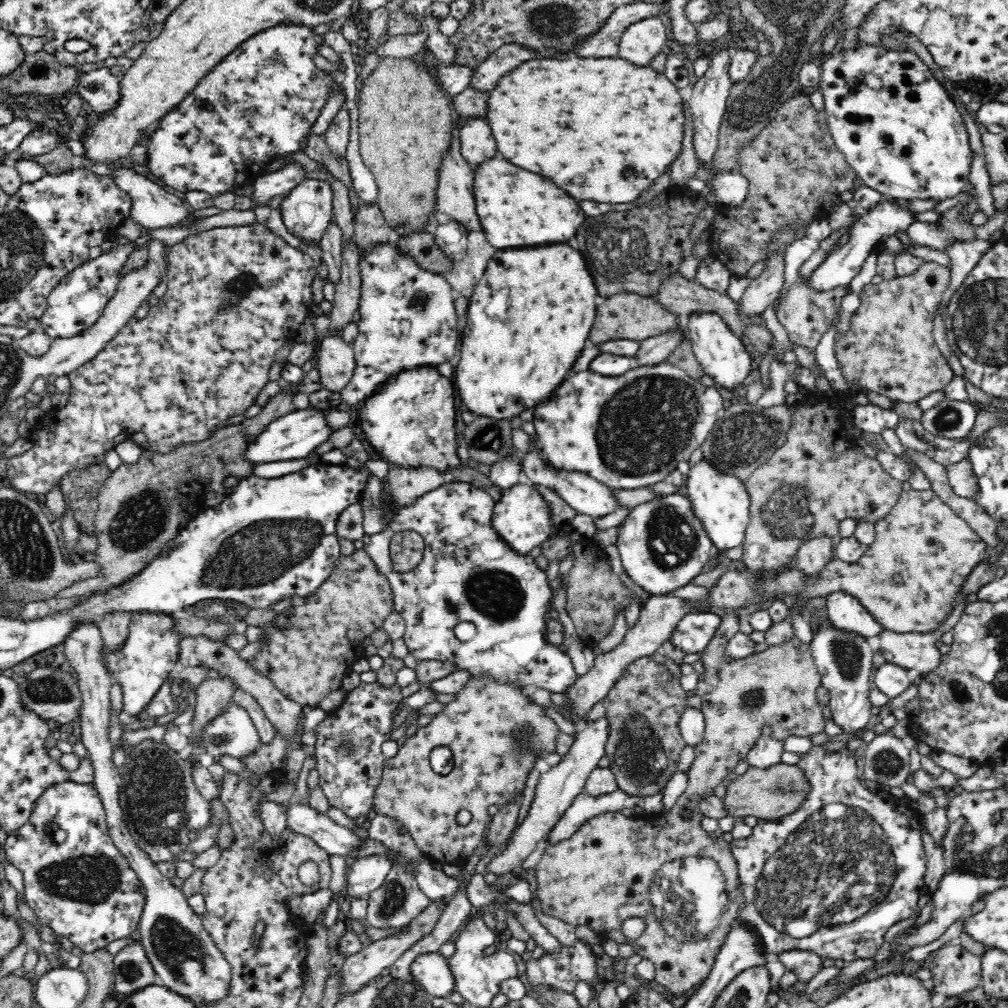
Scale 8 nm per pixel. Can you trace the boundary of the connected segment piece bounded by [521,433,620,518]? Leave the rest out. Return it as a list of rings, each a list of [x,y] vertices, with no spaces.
[[[538,434],[530,435],[529,451],[522,453],[521,471],[525,472],[533,484],[539,484],[556,491],[579,514],[588,514],[591,518],[604,518],[604,516],[614,514],[618,510],[620,501],[618,501],[618,497],[614,493],[616,488],[610,488],[610,486],[591,478],[586,473],[568,473],[553,468],[548,459],[542,458],[541,451]]]

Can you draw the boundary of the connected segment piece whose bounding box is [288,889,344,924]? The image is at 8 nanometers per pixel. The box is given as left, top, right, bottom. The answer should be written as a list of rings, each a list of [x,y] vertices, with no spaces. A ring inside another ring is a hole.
[[[330,889],[318,890],[314,894],[306,894],[306,896],[288,900],[288,909],[292,914],[302,918],[308,924],[316,923],[316,920],[322,916],[326,908],[334,902],[334,900],[342,900],[341,891],[334,891]]]

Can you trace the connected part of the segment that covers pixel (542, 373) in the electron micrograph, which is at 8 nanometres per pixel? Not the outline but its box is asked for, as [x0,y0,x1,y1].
[452,246,600,420]

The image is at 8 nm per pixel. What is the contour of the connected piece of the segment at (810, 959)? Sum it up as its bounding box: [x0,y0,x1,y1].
[776,949,823,984]

